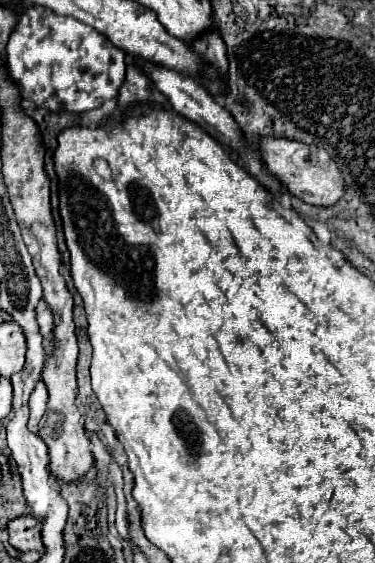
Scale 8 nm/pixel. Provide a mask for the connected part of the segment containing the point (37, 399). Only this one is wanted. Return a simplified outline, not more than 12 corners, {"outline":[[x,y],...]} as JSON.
{"outline":[[38,382],[30,396],[28,430],[38,434],[38,422],[48,402],[46,386]]}

